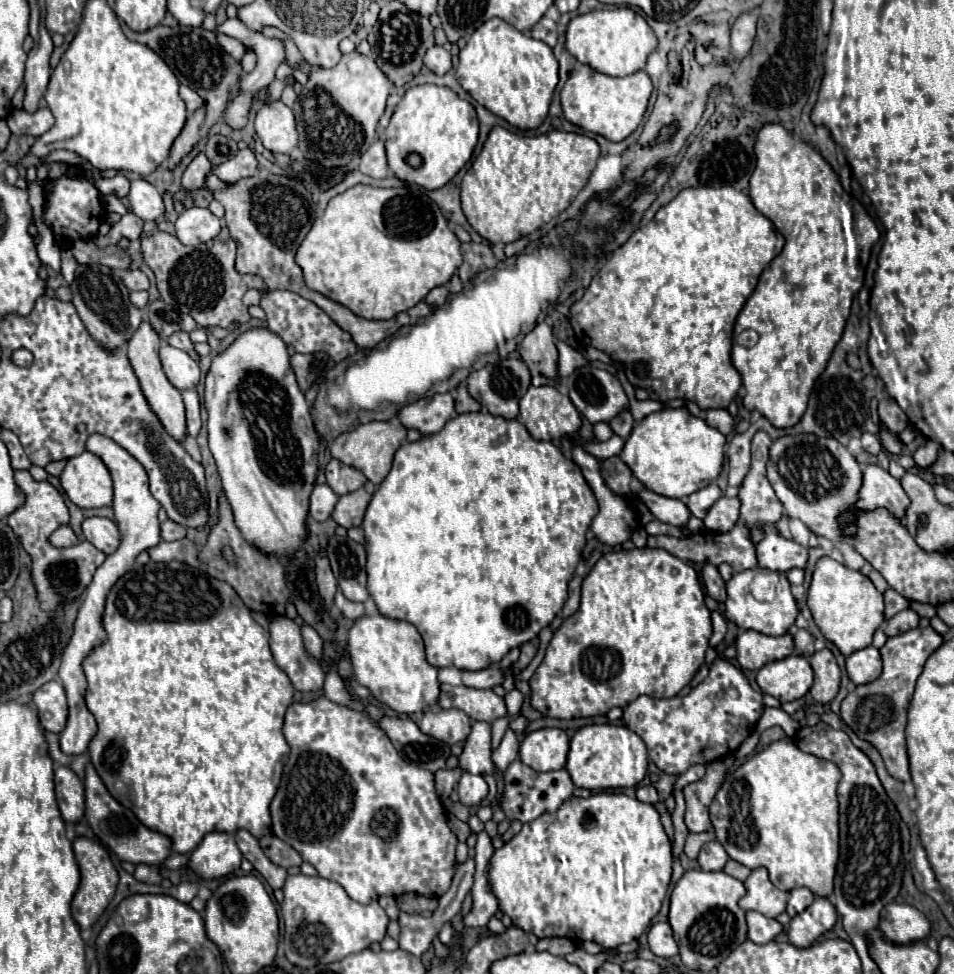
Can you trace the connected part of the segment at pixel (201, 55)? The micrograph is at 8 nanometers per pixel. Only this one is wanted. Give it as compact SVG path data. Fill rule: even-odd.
M122 23L122 29L124 29L124 33L126 33L126 37L130 41L138 41L138 43L144 43L150 49L154 49L168 63L168 67L174 71L174 75L178 77L178 81L182 85L188 85L194 91L198 91L198 95L202 95L202 99L204 99L204 105L198 111L194 111L192 115L188 115L184 129L180 131L178 139L170 147L170 155L168 155L166 165L168 167L176 167L180 163L180 159L202 137L208 135L210 127L220 121L222 111L224 111L224 107L228 103L228 93L240 81L242 65L240 65L240 61L236 61L234 57L230 57L220 47L220 43L216 41L216 33L206 31L202 27L196 27L196 29L192 29L192 27L176 27L176 29L170 29L170 27L164 27L164 25L156 25L156 27L148 29L148 31L144 31L144 33L136 33L128 25Z

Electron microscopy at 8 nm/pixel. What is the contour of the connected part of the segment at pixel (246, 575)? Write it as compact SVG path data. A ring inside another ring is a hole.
M220 493L220 497L218 497L218 523L212 525L208 543L200 551L200 559L206 563L206 573L230 583L250 611L260 611L266 617L284 615L286 603L290 601L290 591L284 581L284 569L282 569L278 557L262 553L260 549L256 549L242 537L240 529L234 525L232 509L230 509L230 503L224 493ZM226 545L232 547L236 553L236 565L230 565L228 561L222 559L222 547L226 547Z

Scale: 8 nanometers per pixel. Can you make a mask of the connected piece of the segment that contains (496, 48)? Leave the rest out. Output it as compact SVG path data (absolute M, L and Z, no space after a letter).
M494 17L482 23L460 51L456 75L462 89L494 115L518 129L534 129L548 115L548 105L558 83L558 61L546 43Z

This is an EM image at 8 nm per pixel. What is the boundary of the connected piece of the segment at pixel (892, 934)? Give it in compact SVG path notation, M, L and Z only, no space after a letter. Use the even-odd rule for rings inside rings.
M890 903L882 909L880 929L892 943L912 943L928 937L930 923L916 907L906 903Z

